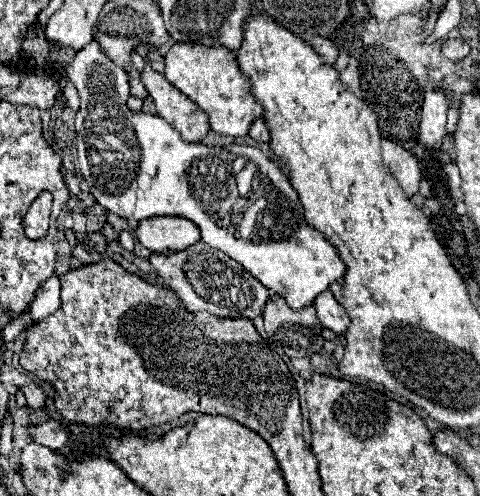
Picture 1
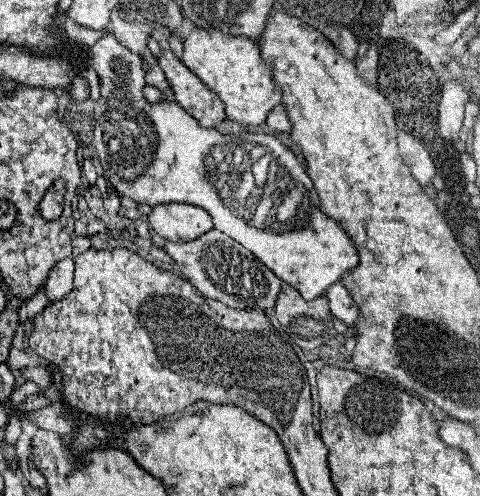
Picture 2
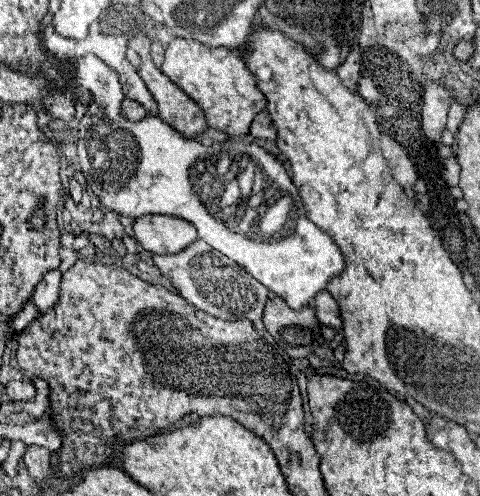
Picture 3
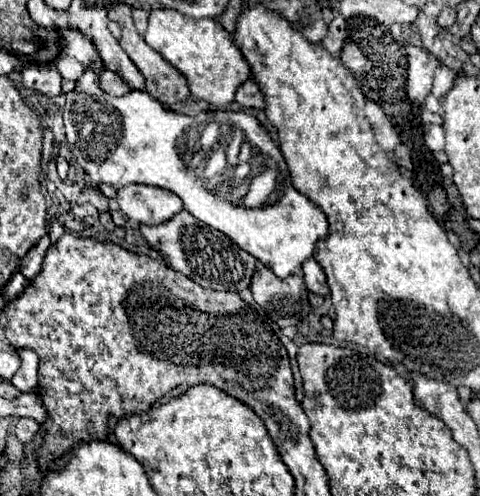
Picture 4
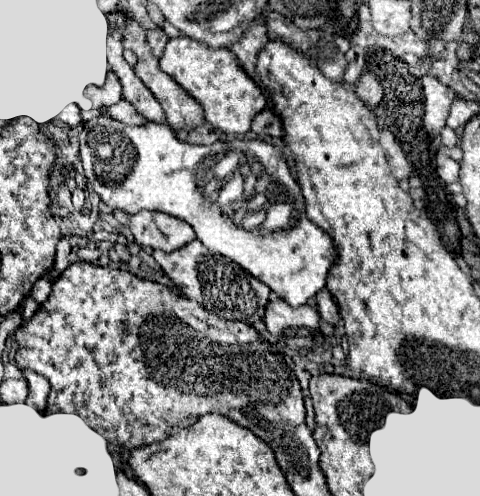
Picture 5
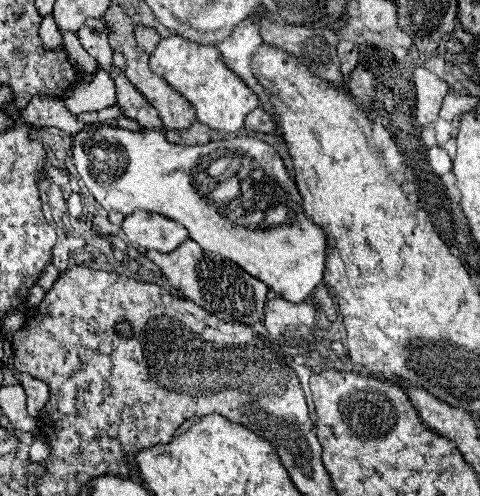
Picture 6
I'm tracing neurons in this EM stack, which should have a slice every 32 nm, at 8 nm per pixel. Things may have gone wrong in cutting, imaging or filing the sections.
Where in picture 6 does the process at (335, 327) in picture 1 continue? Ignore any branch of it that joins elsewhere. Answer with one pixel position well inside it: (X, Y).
(327, 306)

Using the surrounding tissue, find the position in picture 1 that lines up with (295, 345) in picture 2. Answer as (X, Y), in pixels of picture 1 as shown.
(284, 354)

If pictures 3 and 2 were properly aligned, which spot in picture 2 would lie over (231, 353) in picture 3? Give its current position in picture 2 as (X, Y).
(242, 342)

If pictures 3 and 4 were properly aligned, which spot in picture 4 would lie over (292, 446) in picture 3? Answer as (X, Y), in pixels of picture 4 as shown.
(282, 415)

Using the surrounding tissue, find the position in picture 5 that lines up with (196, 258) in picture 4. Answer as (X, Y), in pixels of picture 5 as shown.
(209, 287)

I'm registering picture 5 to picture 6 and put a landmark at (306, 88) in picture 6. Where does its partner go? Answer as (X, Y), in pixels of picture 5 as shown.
(314, 91)

